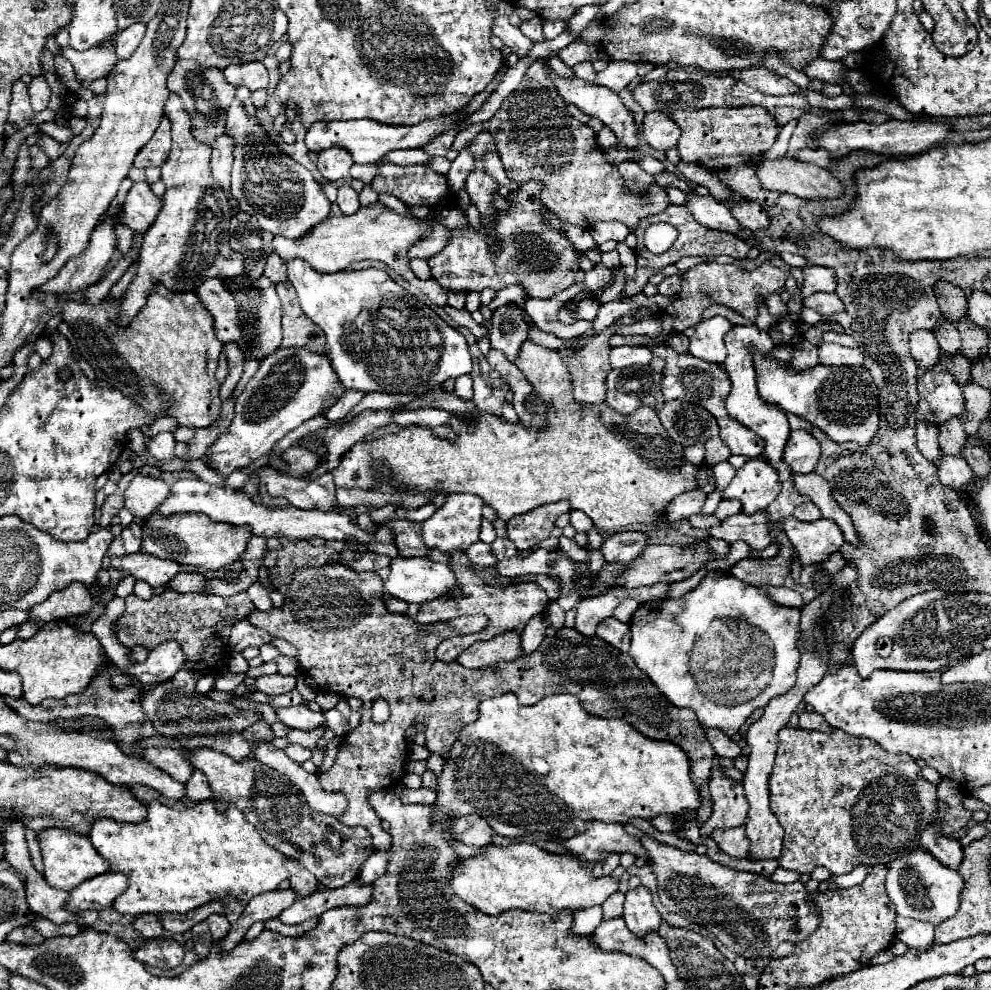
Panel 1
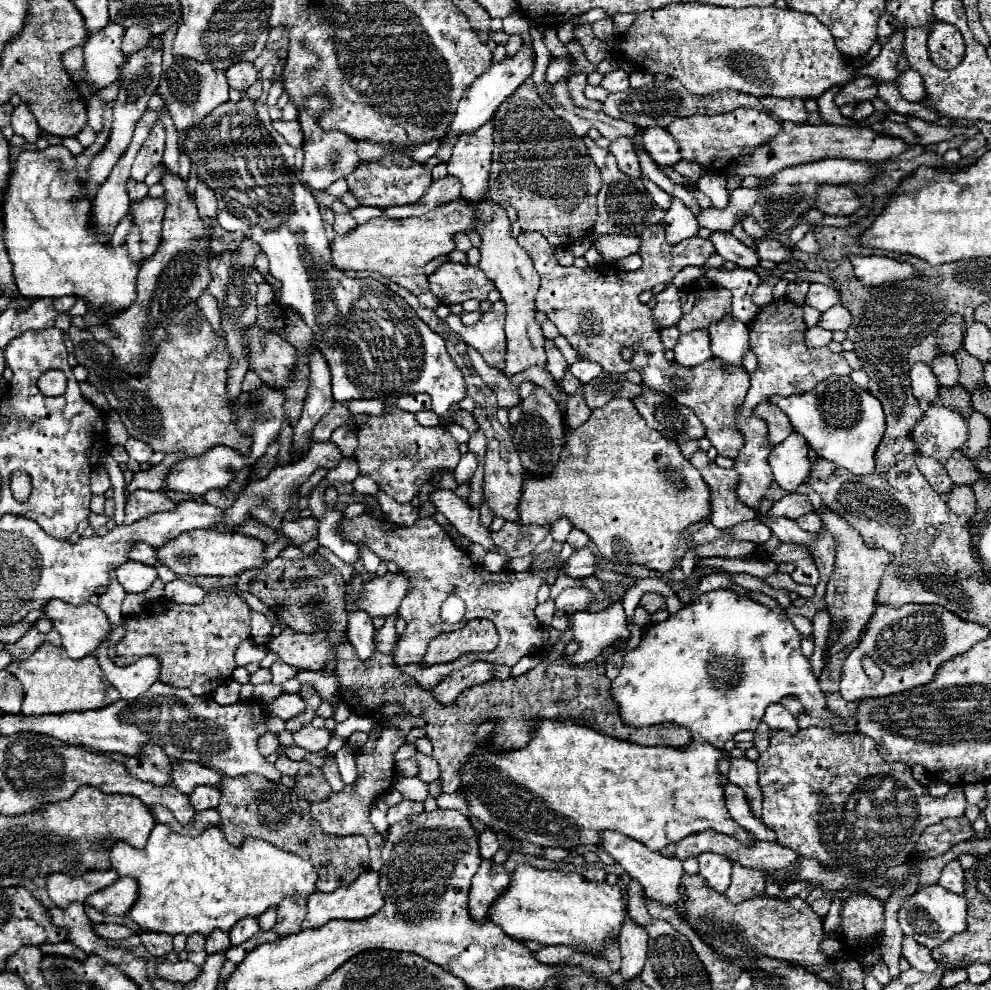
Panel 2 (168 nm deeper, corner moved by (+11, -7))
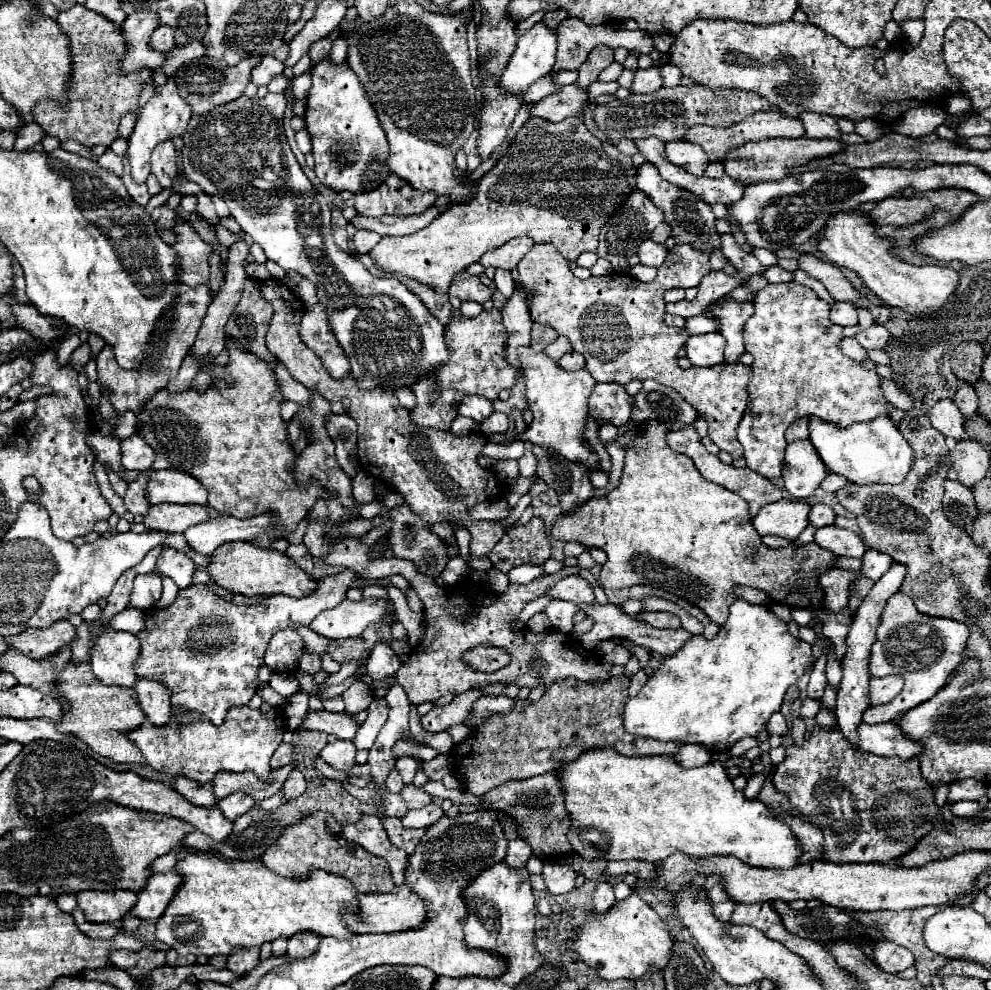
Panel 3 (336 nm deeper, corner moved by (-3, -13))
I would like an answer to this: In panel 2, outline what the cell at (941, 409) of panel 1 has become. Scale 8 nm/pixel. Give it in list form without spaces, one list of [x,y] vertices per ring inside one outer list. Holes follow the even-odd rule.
[[[940,404],[930,406],[912,430],[912,438],[924,456],[946,462],[968,440],[968,424],[958,414]]]

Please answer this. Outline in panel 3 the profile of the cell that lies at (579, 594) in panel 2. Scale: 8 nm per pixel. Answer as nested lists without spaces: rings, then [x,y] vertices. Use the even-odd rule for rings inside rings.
[[[552,600],[544,612],[548,614],[552,626],[558,632],[572,632],[572,616],[578,612],[578,604],[570,604],[570,602],[562,602],[562,600]]]

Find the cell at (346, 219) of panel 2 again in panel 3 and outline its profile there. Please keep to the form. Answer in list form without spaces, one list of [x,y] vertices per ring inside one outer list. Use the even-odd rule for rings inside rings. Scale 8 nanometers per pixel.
[[[356,230],[354,234],[354,248],[358,254],[366,254],[370,252],[370,248],[374,248],[374,244],[378,244],[382,236],[378,236],[376,232],[370,232],[370,230]]]

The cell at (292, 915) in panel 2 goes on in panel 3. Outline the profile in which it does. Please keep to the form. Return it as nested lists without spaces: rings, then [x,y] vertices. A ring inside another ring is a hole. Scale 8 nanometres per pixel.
[[[298,932],[288,938],[288,956],[290,958],[306,958],[318,948],[318,934],[314,932]]]

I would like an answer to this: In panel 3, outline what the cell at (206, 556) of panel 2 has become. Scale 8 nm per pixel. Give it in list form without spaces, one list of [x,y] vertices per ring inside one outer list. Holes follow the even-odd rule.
[[[226,542],[226,544],[218,546],[218,550],[212,552],[206,572],[222,588],[228,588],[230,592],[238,592],[238,594],[246,594],[246,596],[288,594],[288,596],[298,598],[316,588],[314,578],[308,576],[304,570],[300,570],[292,558],[288,558],[286,554],[282,554],[278,550],[260,548],[254,542],[230,542],[230,544]]]

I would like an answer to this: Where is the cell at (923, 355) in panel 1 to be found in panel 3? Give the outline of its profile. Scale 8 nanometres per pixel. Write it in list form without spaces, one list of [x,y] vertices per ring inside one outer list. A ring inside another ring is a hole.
[[[950,398],[938,400],[930,410],[930,420],[932,420],[932,426],[936,430],[940,430],[944,436],[950,436],[954,440],[966,438],[966,432],[962,428],[964,416],[958,410],[958,406],[954,404],[954,400],[950,400]]]

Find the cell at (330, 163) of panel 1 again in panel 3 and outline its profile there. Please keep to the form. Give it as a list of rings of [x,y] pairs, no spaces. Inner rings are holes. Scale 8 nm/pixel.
[[[328,58],[312,70],[312,88],[306,98],[306,128],[312,136],[312,154],[316,158],[316,176],[336,192],[370,192],[390,174],[386,168],[386,136],[378,124],[376,112],[366,100],[366,92],[348,64],[334,66]]]

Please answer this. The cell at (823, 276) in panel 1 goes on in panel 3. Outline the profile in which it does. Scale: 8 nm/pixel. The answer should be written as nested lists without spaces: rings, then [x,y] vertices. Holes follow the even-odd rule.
[[[836,300],[832,304],[832,310],[830,310],[830,320],[834,324],[840,324],[840,326],[854,326],[854,324],[858,324],[856,308],[850,302],[838,302]]]

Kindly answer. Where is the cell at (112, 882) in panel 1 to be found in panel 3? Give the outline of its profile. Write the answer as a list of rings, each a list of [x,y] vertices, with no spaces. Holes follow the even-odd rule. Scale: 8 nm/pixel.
[[[172,870],[166,874],[152,874],[146,886],[138,892],[138,902],[130,914],[140,920],[156,922],[158,916],[162,916],[170,896],[174,896],[174,888],[178,888],[178,874]]]

